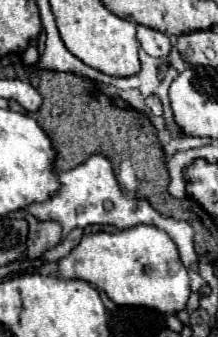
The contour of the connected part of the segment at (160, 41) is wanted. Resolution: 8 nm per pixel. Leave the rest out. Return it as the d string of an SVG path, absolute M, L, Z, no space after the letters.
M138 25L138 41L142 49L152 57L168 57L170 53L170 39L164 33L146 25Z

